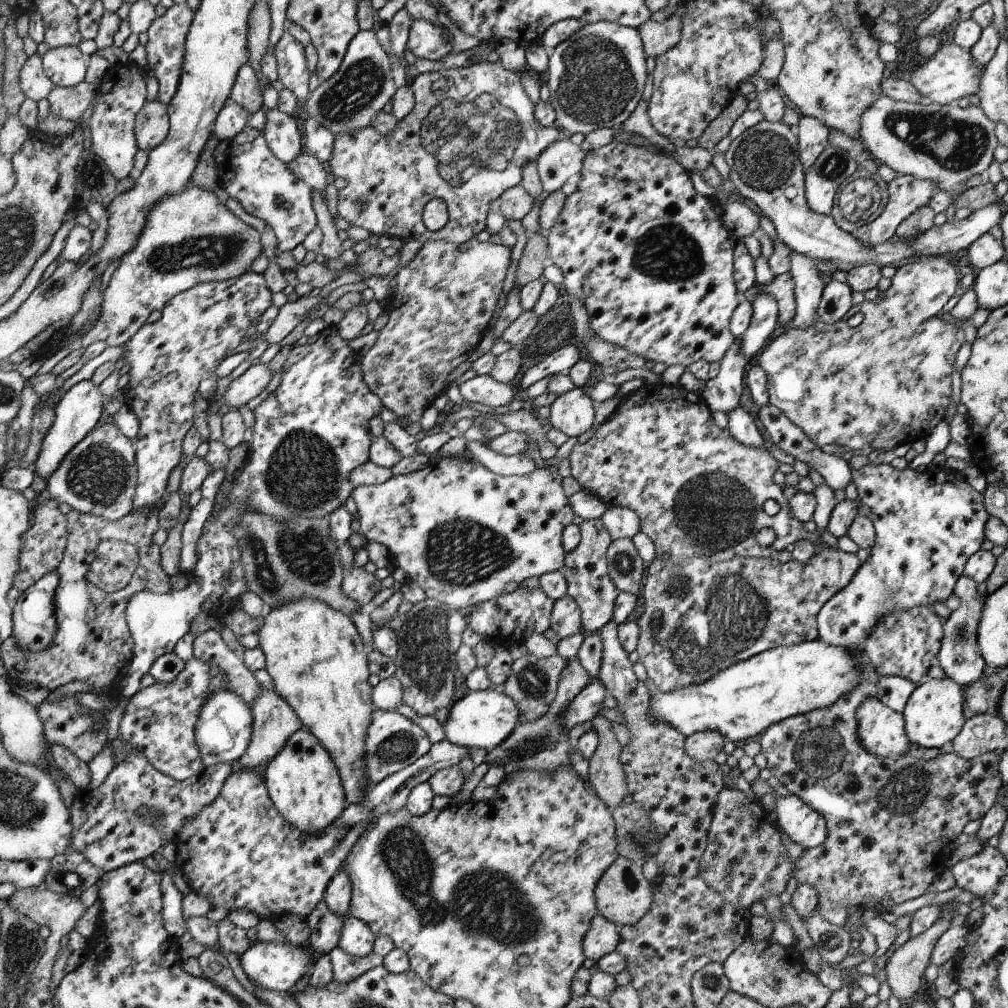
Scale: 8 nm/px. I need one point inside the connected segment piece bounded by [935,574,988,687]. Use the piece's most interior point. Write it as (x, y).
(959, 656)

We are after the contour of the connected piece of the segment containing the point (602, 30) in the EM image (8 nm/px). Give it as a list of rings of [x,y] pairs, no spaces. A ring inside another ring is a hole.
[[[598,21],[586,23],[560,43],[549,55],[549,65],[544,83],[550,92],[549,103],[556,113],[554,127],[569,136],[574,133],[587,135],[599,128],[620,128],[634,112],[642,98],[646,84],[646,54],[637,28],[627,27],[617,22]]]

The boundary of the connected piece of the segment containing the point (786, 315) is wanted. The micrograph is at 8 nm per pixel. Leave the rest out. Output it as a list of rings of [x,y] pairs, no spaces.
[[[788,273],[776,275],[770,284],[751,286],[744,294],[751,303],[759,293],[766,293],[776,299],[779,307],[778,327],[780,330],[788,328],[796,312],[793,276]]]

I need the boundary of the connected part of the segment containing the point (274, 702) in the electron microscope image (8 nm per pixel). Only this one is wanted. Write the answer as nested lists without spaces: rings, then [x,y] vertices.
[[[261,686],[261,694],[253,700],[250,707],[254,714],[253,738],[247,752],[236,763],[238,767],[244,769],[266,766],[270,760],[279,754],[294,732],[303,726],[294,709],[275,689],[266,689]]]

